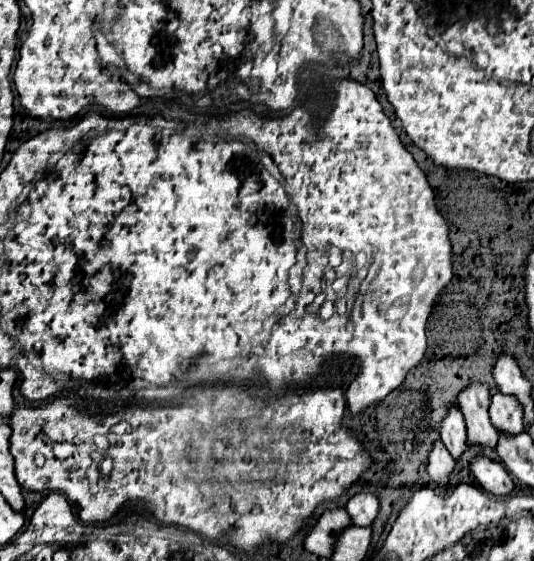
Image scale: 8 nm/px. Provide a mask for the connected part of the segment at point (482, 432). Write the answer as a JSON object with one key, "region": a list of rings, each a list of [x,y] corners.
{"region":[[[470,382],[458,394],[458,406],[464,414],[466,428],[468,428],[468,442],[494,448],[498,436],[496,436],[496,428],[492,426],[490,416],[488,416],[488,404],[490,404],[488,384]]]}

